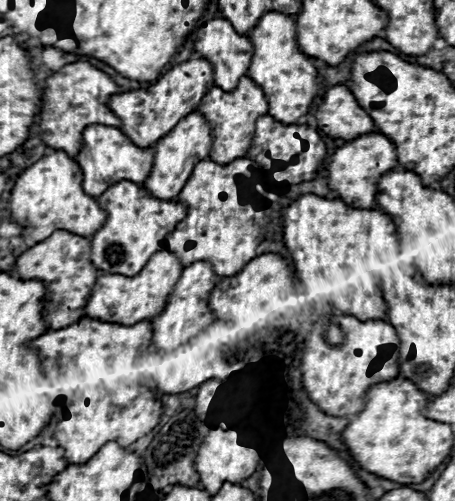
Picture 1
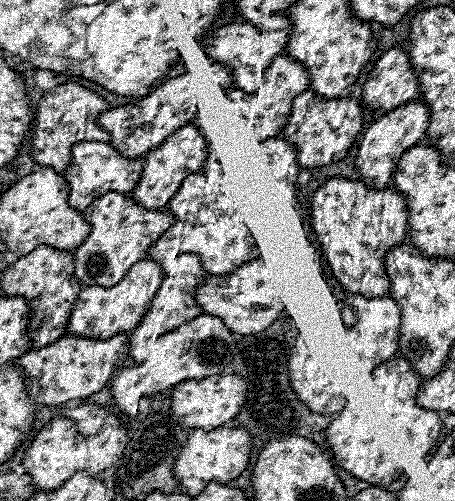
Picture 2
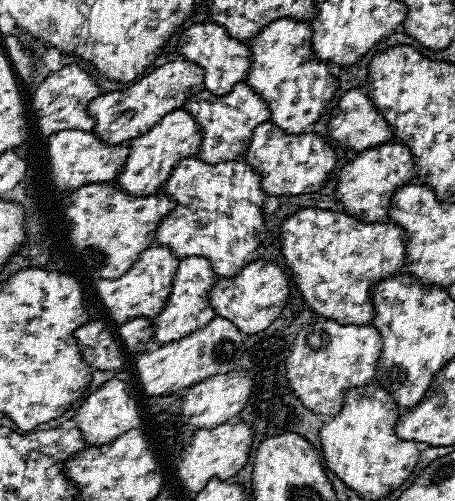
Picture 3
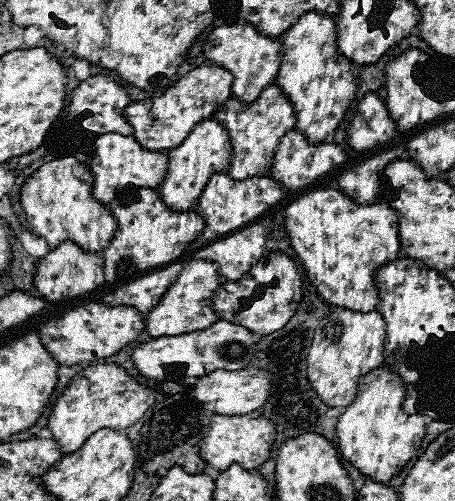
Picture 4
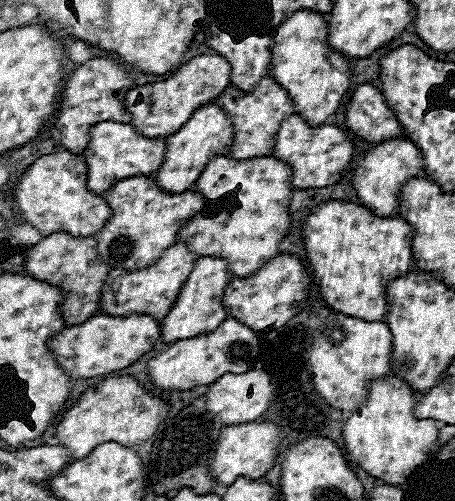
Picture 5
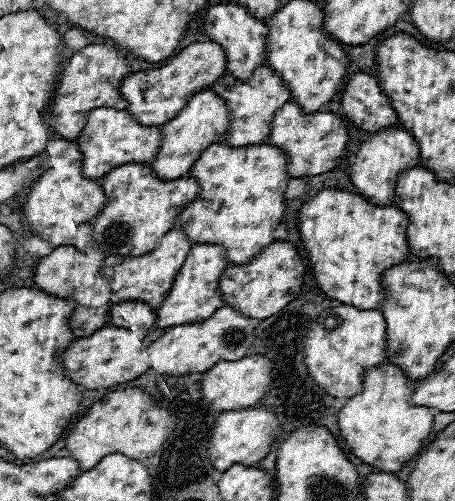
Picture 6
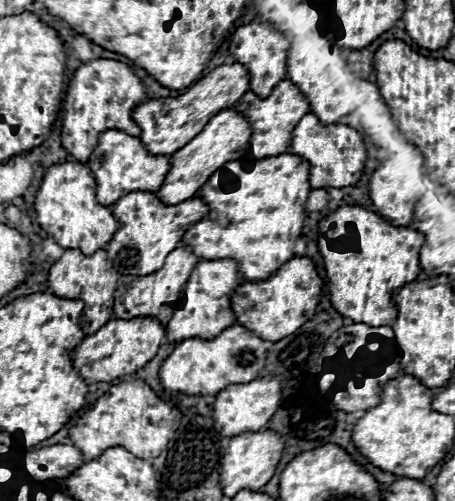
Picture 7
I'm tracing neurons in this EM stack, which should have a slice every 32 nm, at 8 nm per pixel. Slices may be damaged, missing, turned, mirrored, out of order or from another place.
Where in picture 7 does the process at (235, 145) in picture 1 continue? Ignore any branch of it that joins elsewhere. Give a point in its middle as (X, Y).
(275, 116)

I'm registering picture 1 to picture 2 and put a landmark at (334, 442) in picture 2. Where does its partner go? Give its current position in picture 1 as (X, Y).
(355, 444)

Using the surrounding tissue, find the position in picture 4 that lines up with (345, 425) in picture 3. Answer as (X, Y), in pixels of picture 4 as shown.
(357, 412)

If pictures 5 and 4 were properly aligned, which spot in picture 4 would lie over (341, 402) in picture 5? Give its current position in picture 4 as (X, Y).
(337, 399)

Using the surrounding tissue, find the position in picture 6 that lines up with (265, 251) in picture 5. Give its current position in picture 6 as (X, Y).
(258, 238)

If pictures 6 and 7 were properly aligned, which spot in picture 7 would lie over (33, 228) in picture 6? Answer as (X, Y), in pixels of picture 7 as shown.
(42, 231)

